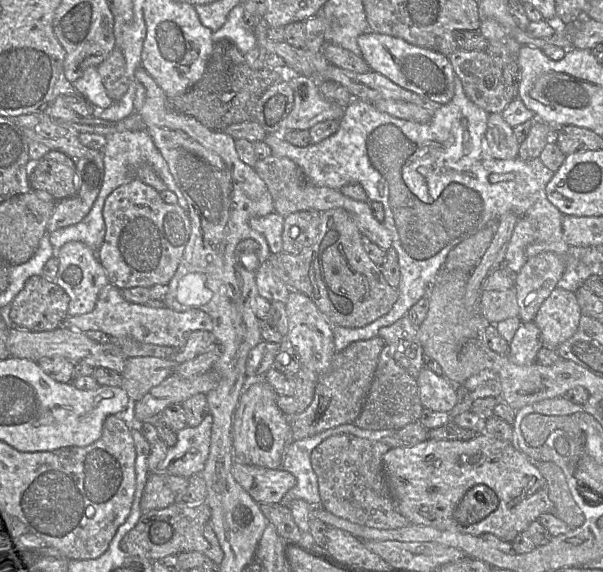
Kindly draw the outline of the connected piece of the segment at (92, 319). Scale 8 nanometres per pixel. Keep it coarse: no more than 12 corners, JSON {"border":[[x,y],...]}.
{"border":[[109,282],[62,327],[180,347],[212,332],[202,310],[130,303]]}

